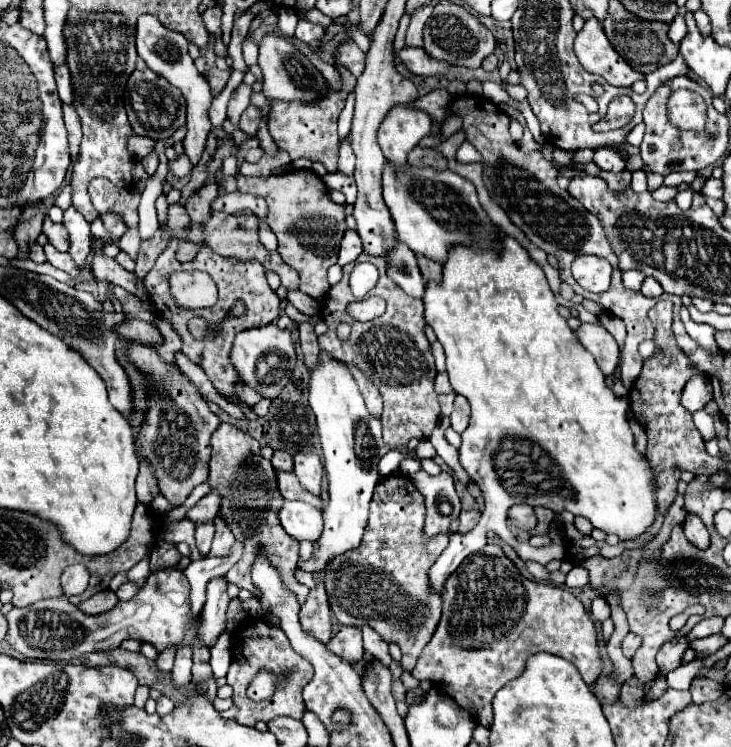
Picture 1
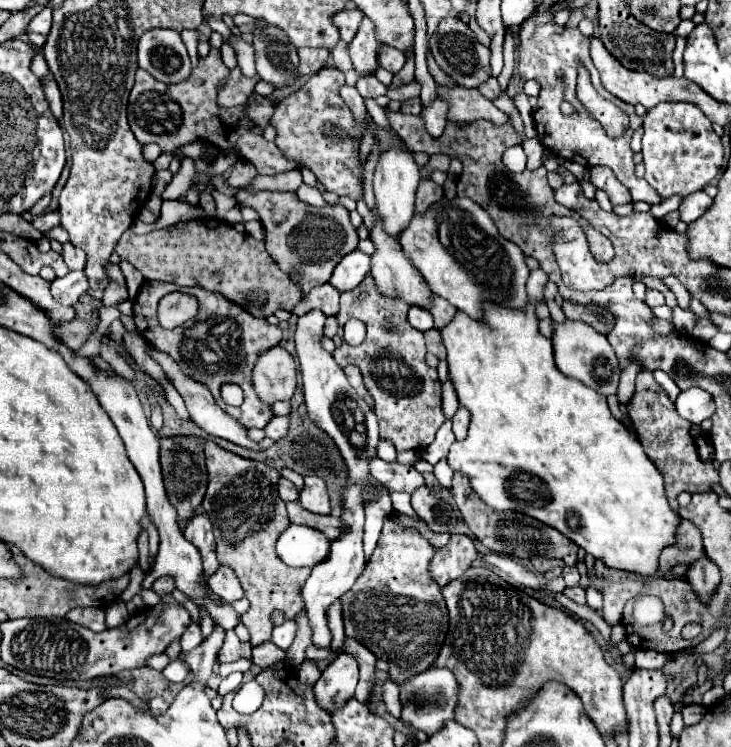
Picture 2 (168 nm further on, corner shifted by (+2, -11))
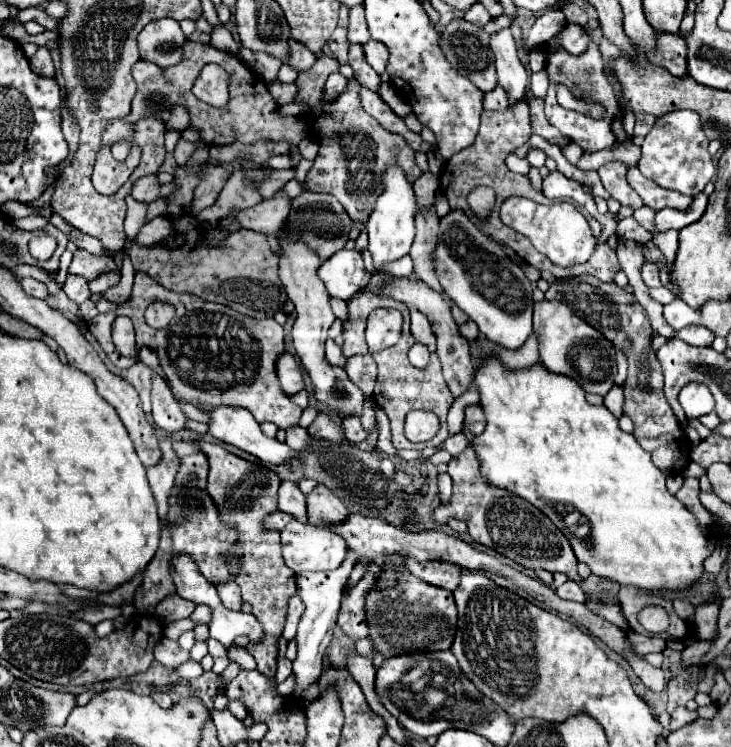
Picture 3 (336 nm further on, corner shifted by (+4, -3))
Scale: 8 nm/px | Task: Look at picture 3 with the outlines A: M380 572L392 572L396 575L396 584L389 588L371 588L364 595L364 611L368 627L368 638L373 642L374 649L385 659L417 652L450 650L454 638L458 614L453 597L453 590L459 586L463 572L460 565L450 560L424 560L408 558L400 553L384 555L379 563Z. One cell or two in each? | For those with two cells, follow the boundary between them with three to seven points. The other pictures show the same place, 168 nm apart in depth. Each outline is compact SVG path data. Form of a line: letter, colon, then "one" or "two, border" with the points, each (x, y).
A: two, border (407, 557), (405, 565), (416, 576), (433, 585), (452, 591)

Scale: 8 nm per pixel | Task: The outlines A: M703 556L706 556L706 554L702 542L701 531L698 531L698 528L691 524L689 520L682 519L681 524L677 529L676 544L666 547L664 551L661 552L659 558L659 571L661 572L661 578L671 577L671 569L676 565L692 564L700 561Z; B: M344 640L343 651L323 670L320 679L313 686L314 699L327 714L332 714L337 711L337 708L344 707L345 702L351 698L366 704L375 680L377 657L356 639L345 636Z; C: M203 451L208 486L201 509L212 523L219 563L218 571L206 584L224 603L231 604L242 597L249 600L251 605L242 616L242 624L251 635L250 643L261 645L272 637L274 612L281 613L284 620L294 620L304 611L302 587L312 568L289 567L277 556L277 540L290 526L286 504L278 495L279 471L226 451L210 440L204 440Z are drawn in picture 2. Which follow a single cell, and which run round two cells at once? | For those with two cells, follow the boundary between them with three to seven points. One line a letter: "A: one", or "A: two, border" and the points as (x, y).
A: one
B: two, border (341, 652), (350, 654), (358, 667), (359, 678), (353, 693), (354, 697)
C: two, border (219, 566), (228, 566), (234, 572), (244, 596)

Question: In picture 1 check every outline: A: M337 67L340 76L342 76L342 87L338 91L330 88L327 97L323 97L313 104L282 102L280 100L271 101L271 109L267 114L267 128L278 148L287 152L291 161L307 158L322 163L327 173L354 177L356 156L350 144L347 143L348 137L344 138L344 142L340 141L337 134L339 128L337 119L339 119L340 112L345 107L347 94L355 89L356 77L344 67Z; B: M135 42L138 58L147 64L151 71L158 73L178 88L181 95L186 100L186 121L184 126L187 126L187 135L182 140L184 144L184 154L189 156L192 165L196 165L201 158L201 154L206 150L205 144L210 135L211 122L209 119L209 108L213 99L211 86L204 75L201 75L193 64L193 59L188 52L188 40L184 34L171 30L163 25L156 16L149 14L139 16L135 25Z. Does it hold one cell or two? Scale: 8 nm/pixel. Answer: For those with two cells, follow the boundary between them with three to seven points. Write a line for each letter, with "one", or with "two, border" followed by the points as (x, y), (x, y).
A: two, border (341, 142), (337, 149), (336, 172)
B: one

